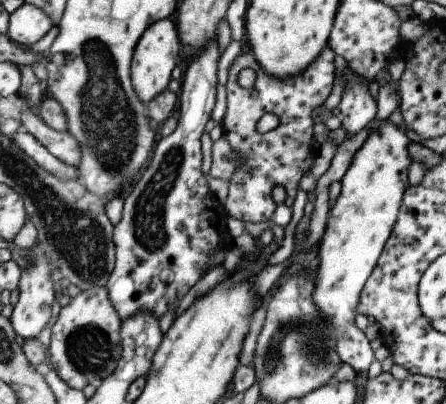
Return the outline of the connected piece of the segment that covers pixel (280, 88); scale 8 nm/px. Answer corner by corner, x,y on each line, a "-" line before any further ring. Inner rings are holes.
326,45
318,59
306,72
288,80
277,80
266,74
251,51
250,53
244,53
244,55
238,55
234,60
229,69
227,83
227,110
221,123
224,124
222,127
223,135
228,138
230,145
241,155
243,163
229,181
229,194
224,208
230,216
240,219
242,222
262,223
262,221
268,221
277,206
272,200
272,189
277,185
282,185
285,188
286,197
283,203
288,207
292,207
294,199
296,199
298,183
300,183
300,179
304,177
306,171
310,169
312,161
314,161
310,153
310,141
314,137
314,124
317,119
314,118
312,112
317,107
321,107
332,93
335,84
335,56
331,48
-
247,67
254,69
254,73
257,75
255,85
250,89
242,88
238,84
238,73
-
266,113
277,115
280,122
277,128
260,134
256,130
256,123

